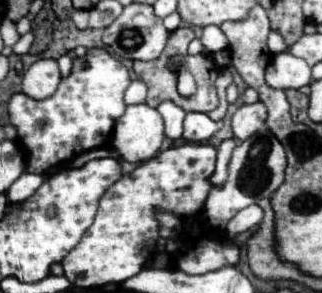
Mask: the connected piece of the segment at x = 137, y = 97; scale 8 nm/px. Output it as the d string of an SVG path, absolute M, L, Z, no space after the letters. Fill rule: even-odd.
M133 80L125 92L125 102L127 104L141 104L147 98L147 86L143 80Z

